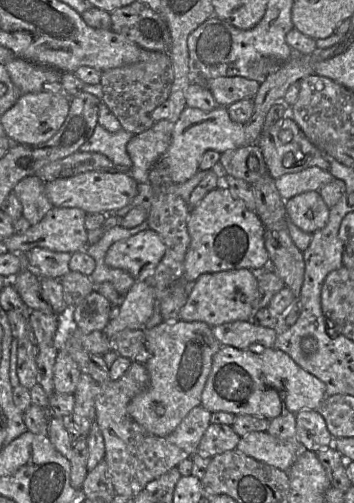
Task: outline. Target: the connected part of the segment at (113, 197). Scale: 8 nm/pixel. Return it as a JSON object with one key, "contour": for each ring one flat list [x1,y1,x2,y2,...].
{"contour":[[88,171,47,181,45,191,54,207,77,207,87,214,118,210,130,204,138,192,138,182,125,172]]}

